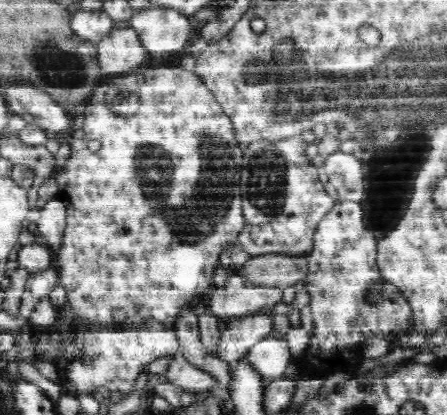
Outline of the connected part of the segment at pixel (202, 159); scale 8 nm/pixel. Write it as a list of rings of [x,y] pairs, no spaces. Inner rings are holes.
[[[156,67],[156,69],[146,69],[146,71],[134,73],[134,75],[114,77],[110,83],[98,85],[94,89],[94,97],[92,97],[90,105],[84,111],[82,131],[86,133],[84,141],[72,141],[72,143],[69,143],[70,149],[72,149],[70,159],[66,160],[66,165],[63,165],[59,172],[54,173],[59,189],[55,198],[62,200],[66,213],[68,213],[60,249],[54,251],[54,261],[58,261],[59,285],[66,289],[68,300],[65,303],[66,307],[61,307],[57,310],[57,320],[54,325],[43,330],[38,343],[36,343],[35,351],[39,360],[50,363],[56,360],[58,352],[62,351],[64,345],[70,344],[75,339],[79,333],[78,326],[81,324],[120,329],[120,325],[115,324],[112,317],[112,313],[118,311],[118,309],[128,315],[127,321],[122,324],[122,327],[139,327],[144,324],[160,324],[171,327],[178,320],[179,313],[186,311],[186,306],[194,299],[194,295],[202,295],[202,293],[206,293],[212,287],[212,284],[214,284],[215,265],[219,262],[218,257],[220,257],[222,249],[238,239],[240,231],[243,231],[246,225],[242,196],[240,189],[238,189],[238,185],[240,185],[240,153],[244,153],[244,151],[238,147],[238,143],[234,139],[234,133],[232,133],[232,123],[228,121],[228,117],[220,109],[220,104],[214,99],[212,92],[208,91],[204,81],[200,81],[200,77],[196,77],[196,74],[192,73],[192,71],[184,71],[180,67]],[[108,85],[112,85],[112,89],[136,93],[136,96],[140,98],[140,109],[134,117],[122,117],[108,109],[108,105],[106,105]],[[90,139],[100,141],[102,147],[98,151],[88,149],[88,141]]]

